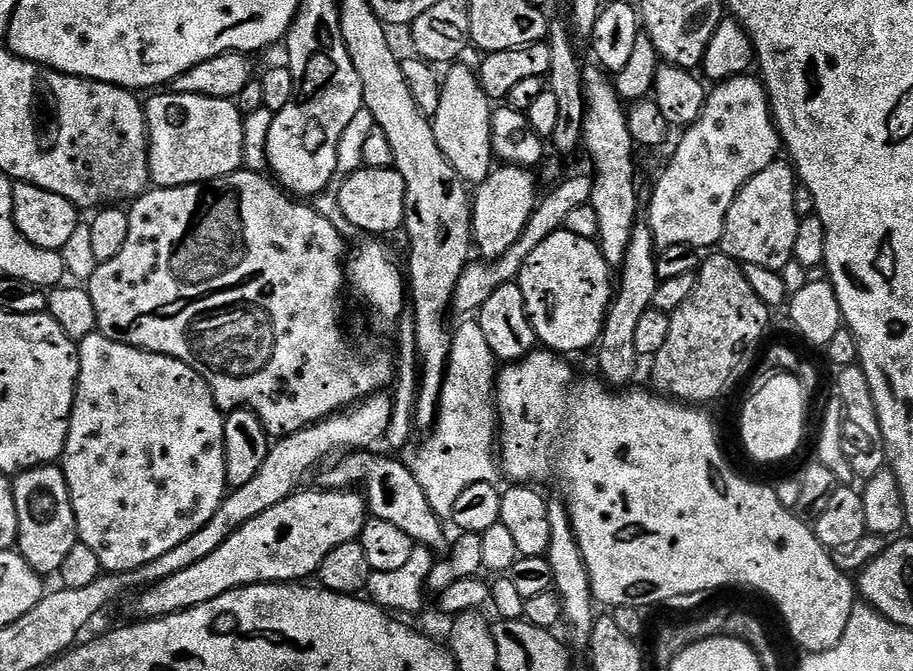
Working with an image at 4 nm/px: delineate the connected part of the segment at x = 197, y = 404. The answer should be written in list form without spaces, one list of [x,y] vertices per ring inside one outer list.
[[[94,331],[79,341],[80,369],[76,383],[76,397],[72,403],[72,416],[68,419],[68,437],[62,457],[62,467],[66,486],[70,490],[70,502],[76,519],[76,534],[79,543],[90,546],[98,557],[101,569],[105,573],[133,572],[138,566],[146,566],[146,562],[154,562],[154,558],[162,558],[162,554],[174,550],[174,546],[186,542],[190,534],[198,534],[210,518],[214,518],[214,510],[224,500],[230,485],[226,478],[226,450],[224,449],[225,413],[214,402],[214,394],[210,386],[190,365],[157,352],[146,352],[143,348],[135,348],[122,342],[114,342],[106,338],[100,331]]]

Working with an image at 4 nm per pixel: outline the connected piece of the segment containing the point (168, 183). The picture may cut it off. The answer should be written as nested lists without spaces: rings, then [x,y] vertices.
[[[172,92],[168,96],[156,94],[152,101],[146,104],[146,123],[148,126],[148,161],[150,162],[151,183],[158,188],[177,188],[187,184],[205,184],[208,180],[217,180],[223,176],[229,176],[232,172],[241,171],[244,162],[244,147],[242,146],[242,130],[244,129],[244,116],[239,107],[233,101],[222,98],[210,98],[209,96],[199,96],[198,94],[182,94]]]

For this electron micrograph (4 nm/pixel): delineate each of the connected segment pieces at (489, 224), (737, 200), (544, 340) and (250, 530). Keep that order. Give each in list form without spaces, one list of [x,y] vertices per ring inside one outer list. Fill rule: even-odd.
[[[496,166],[475,189],[472,200],[472,239],[475,251],[481,252],[485,261],[504,256],[526,230],[532,211],[536,209],[536,180],[527,168]]]
[[[788,162],[766,166],[762,174],[754,174],[734,198],[724,219],[718,248],[723,255],[739,260],[741,265],[766,266],[779,272],[794,259],[794,241],[798,239],[801,216],[794,214],[794,190],[798,177]]]
[[[567,230],[550,234],[550,238],[546,238],[546,242],[542,242],[538,250],[534,250],[530,258],[526,258],[518,283],[532,329],[536,331],[536,339],[545,349],[557,354],[584,352],[588,347],[589,351],[599,341],[614,295],[614,272],[601,254],[596,240],[578,238],[578,234]]]
[[[297,490],[293,492],[290,498],[286,498],[282,502],[278,502],[278,506],[270,506],[270,510],[266,510],[262,514],[258,514],[258,518],[250,518],[250,522],[246,522],[246,526],[242,526],[234,534],[230,534],[230,538],[226,538],[226,542],[222,542],[222,546],[218,546],[218,550],[214,550],[214,554],[210,554],[210,558],[202,558],[202,562],[194,562],[194,566],[190,566],[186,570],[182,570],[178,574],[170,574],[170,578],[166,578],[157,584],[151,584],[150,587],[143,589],[139,593],[140,601],[137,602],[136,608],[144,618],[159,618],[161,616],[169,616],[175,612],[184,612],[188,608],[194,606],[202,606],[202,602],[210,602],[214,598],[218,598],[222,594],[226,594],[235,588],[244,588],[248,584],[279,584],[281,582],[304,582],[309,578],[315,577],[320,571],[322,562],[326,558],[326,554],[330,554],[330,550],[334,550],[343,544],[351,544],[359,541],[362,530],[364,529],[364,521],[369,519],[370,513],[365,497],[356,490],[315,490],[316,492],[304,492],[305,490]]]

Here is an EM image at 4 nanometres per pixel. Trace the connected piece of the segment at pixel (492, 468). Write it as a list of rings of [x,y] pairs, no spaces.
[[[464,318],[460,325],[455,325],[452,332],[452,345],[450,346],[450,354],[448,355],[448,365],[444,371],[444,381],[442,382],[442,390],[440,391],[440,411],[436,414],[436,422],[431,429],[429,438],[425,444],[420,444],[417,448],[412,448],[408,453],[402,456],[405,464],[414,474],[414,478],[418,478],[418,486],[422,486],[422,490],[426,493],[426,502],[430,502],[430,510],[434,510],[434,514],[438,514],[441,518],[451,517],[454,510],[454,502],[458,502],[458,497],[462,495],[462,490],[467,490],[469,486],[478,486],[478,482],[486,482],[487,484],[496,484],[502,476],[502,469],[498,463],[497,453],[494,451],[494,441],[498,436],[498,417],[496,414],[496,402],[494,399],[494,381],[498,375],[498,361],[496,355],[490,350],[490,342],[486,342],[486,334],[482,334],[482,326],[479,319]]]

